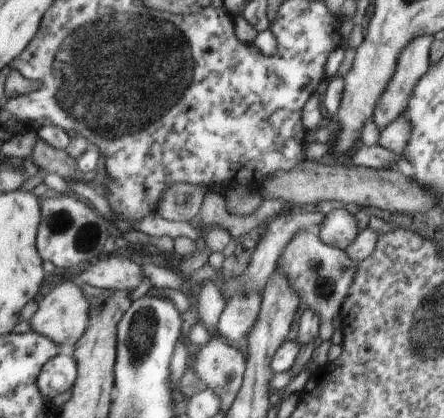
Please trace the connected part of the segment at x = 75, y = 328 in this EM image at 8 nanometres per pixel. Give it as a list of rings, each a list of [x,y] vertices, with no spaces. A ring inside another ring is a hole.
[[[65,281],[44,297],[40,302],[39,311],[31,321],[33,324],[32,330],[50,337],[60,347],[62,345],[76,346],[85,333],[87,333],[89,323],[91,323],[91,303],[89,303],[89,297],[85,295],[83,287],[77,281]]]

